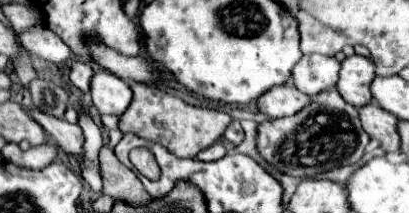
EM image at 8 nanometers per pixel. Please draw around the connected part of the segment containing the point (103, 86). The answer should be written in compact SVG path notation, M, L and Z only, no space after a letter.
M103 69L95 71L91 81L91 97L93 97L93 105L101 115L105 113L123 115L131 103L131 95L133 93L129 85L121 77Z

